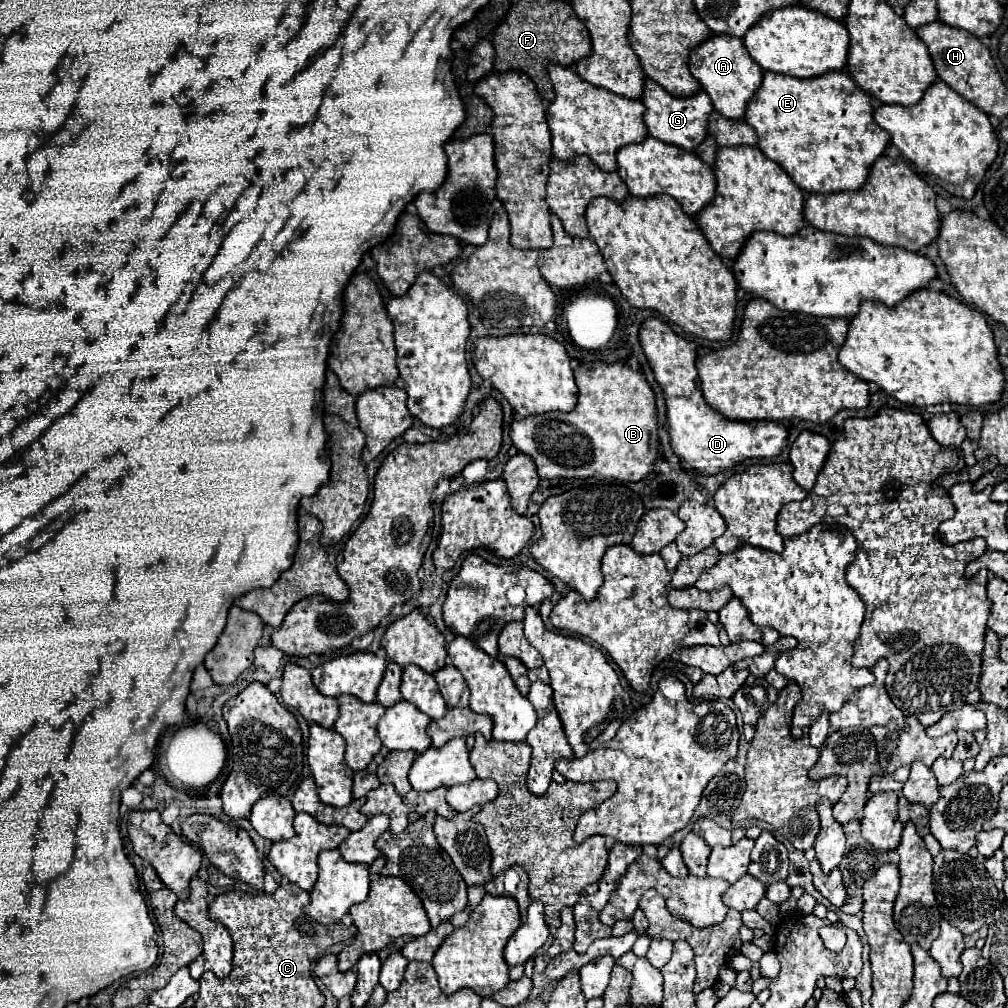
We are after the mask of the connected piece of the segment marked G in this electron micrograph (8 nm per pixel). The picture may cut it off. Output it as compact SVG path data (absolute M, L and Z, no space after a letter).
M645 79L645 87L643 87L643 95L641 95L641 103L645 105L645 113L643 113L643 123L647 127L647 133L663 143L671 143L677 145L685 151L693 151L707 135L707 117L713 111L711 99L705 91L699 91L691 97L673 97L671 93L667 93L661 85L657 85L651 79Z

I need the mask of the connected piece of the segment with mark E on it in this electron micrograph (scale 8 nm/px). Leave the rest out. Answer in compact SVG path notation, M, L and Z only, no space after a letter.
M765 71L759 89L747 103L745 123L749 123L759 135L757 147L809 193L835 193L861 187L867 179L869 167L889 145L889 135L873 121L871 97L853 85L853 79L845 71L829 71L811 79Z

